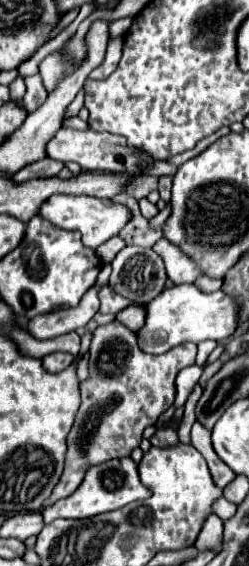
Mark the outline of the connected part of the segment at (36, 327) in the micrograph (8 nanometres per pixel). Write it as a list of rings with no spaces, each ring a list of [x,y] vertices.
[[[107,264],[99,274],[97,284],[83,296],[77,308],[67,308],[63,312],[57,310],[57,312],[49,312],[43,316],[35,316],[33,320],[29,320],[27,332],[37,340],[47,340],[47,338],[55,338],[55,336],[73,332],[77,328],[83,328],[99,312],[97,292],[109,280],[109,274],[111,274],[111,266]]]

